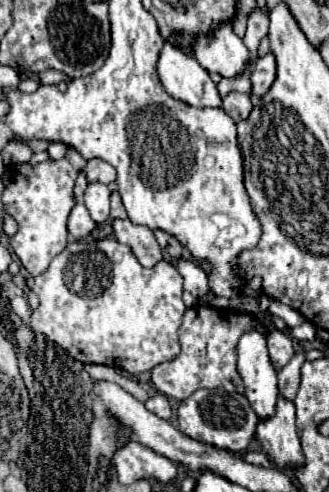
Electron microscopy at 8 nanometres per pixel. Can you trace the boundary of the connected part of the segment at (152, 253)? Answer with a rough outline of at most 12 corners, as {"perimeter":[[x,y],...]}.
{"perimeter":[[112,220],[120,244],[130,246],[142,266],[162,260],[150,228]]}

